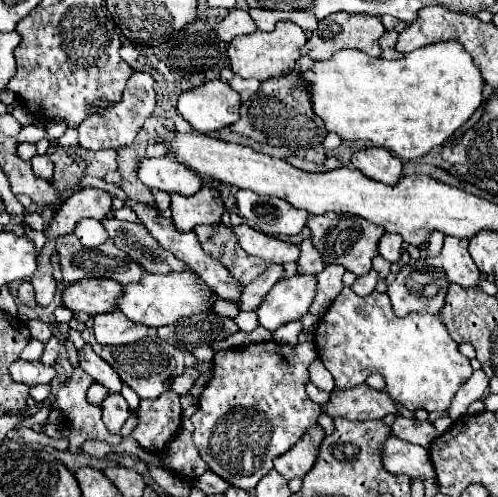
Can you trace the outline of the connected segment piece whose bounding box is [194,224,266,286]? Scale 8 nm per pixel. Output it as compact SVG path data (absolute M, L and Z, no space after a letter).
M206 224L198 226L196 236L204 248L206 254L212 258L218 258L236 278L242 286L252 282L258 274L266 270L266 262L260 258L250 258L240 250L240 244L236 242L236 236L228 226L224 224Z

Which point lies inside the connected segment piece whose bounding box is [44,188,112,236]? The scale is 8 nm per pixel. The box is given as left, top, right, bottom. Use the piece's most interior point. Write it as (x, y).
(87, 202)

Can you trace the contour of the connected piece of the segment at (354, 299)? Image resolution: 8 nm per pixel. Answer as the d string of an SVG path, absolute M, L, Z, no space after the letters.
M350 286L342 288L320 318L316 348L338 388L354 388L378 372L386 380L390 398L402 402L408 410L424 408L426 412L446 412L454 394L472 374L470 360L458 352L458 344L450 338L438 316L412 312L398 318L386 294L372 292L358 296Z

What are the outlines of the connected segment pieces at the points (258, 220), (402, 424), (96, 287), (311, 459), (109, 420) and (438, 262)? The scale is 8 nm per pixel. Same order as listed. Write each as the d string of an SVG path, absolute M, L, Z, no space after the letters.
M238 190L236 202L238 212L248 226L268 236L296 236L306 224L306 210L298 210L290 202L274 196L258 196L252 190Z
M404 416L396 418L396 422L392 424L392 432L402 440L408 440L408 442L414 442L414 444L420 444L426 448L438 436L438 430L432 426L430 420L404 418Z
M84 278L84 282L76 282L64 288L62 304L68 306L72 312L86 312L88 316L96 314L110 314L118 310L118 298L124 296L124 288L116 280L102 280L102 278Z
M314 426L308 432L308 438L304 438L304 442L298 442L292 450L288 450L288 454L282 454L280 458L276 458L274 468L278 470L278 474L286 480L304 478L316 462L322 438L324 438L322 428Z
M108 394L104 400L102 400L102 420L106 424L106 428L112 432L112 434L118 434L122 424L132 416L132 410L130 406L126 404L124 396L122 394Z
M446 236L442 252L430 262L434 266L442 266L450 282L456 282L464 288L478 286L480 272L476 270L476 264L472 262L472 256L468 252L468 240Z

